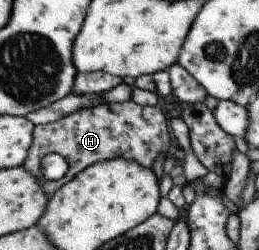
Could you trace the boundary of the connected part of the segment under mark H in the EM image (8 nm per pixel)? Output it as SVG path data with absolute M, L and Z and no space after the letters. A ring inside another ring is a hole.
M132 99L123 103L100 103L99 106L79 110L58 122L36 125L33 147L23 166L35 172L51 198L89 166L105 160L122 157L139 162L146 168L152 168L154 160L160 153L166 151L170 140L172 134L170 134L169 117L164 116L164 110L160 106L142 106ZM54 152L64 156L68 171L63 177L51 181L38 171L42 170L44 155Z

